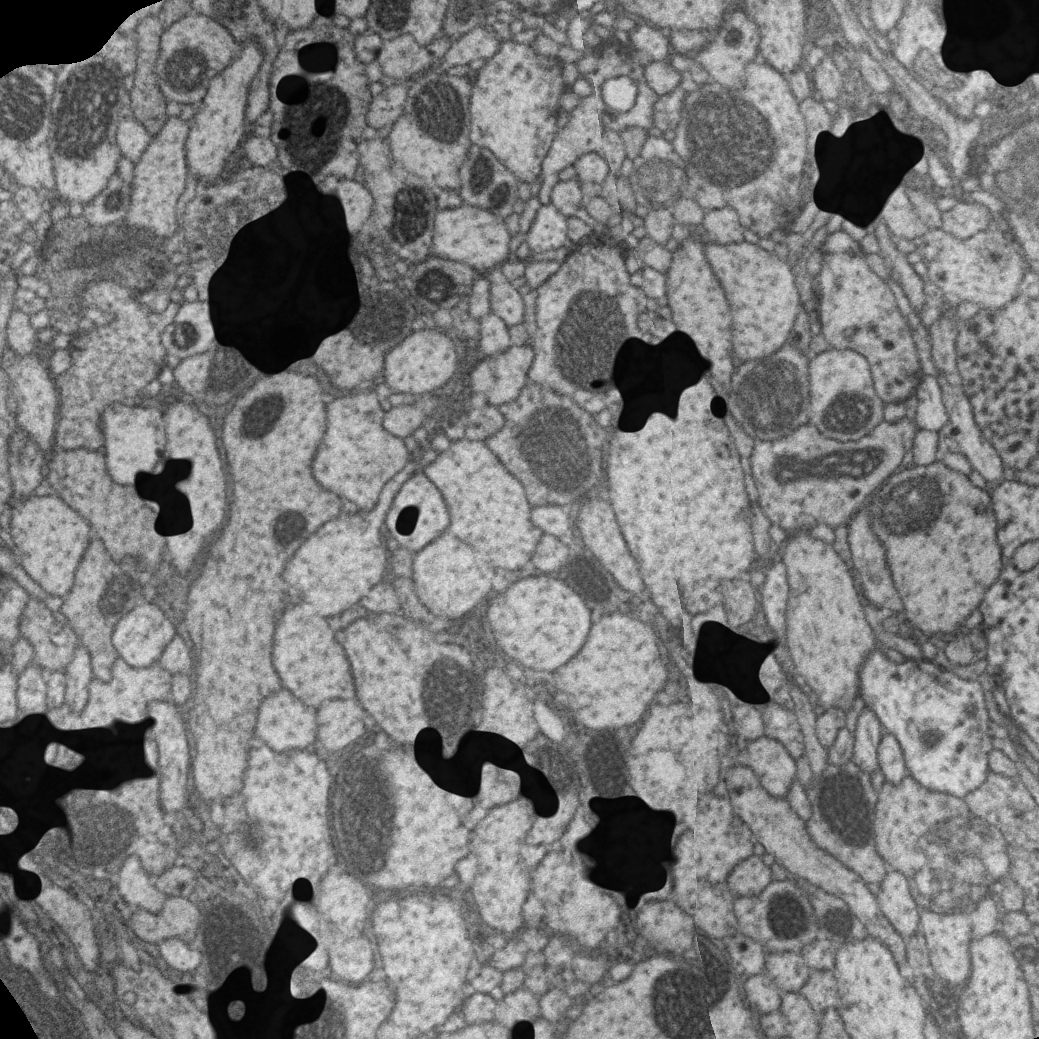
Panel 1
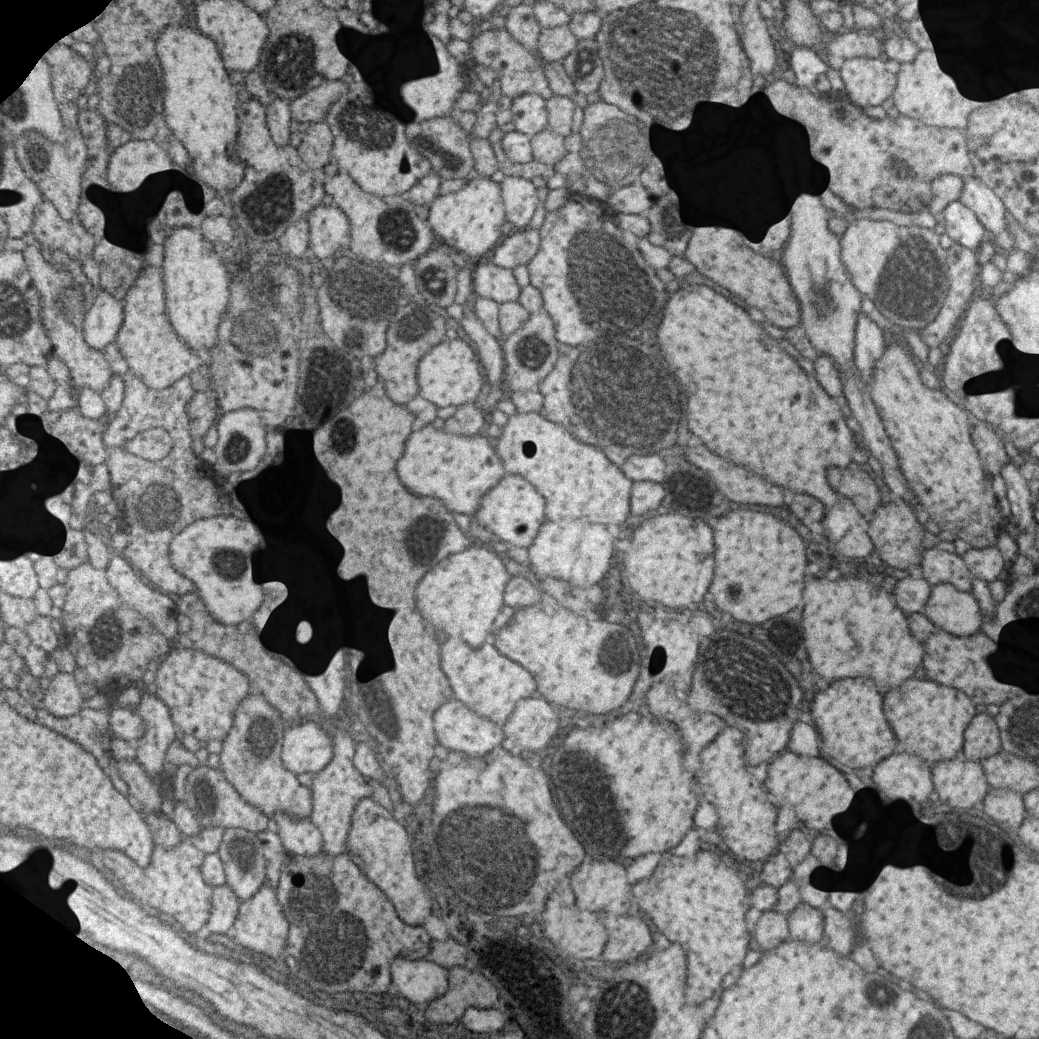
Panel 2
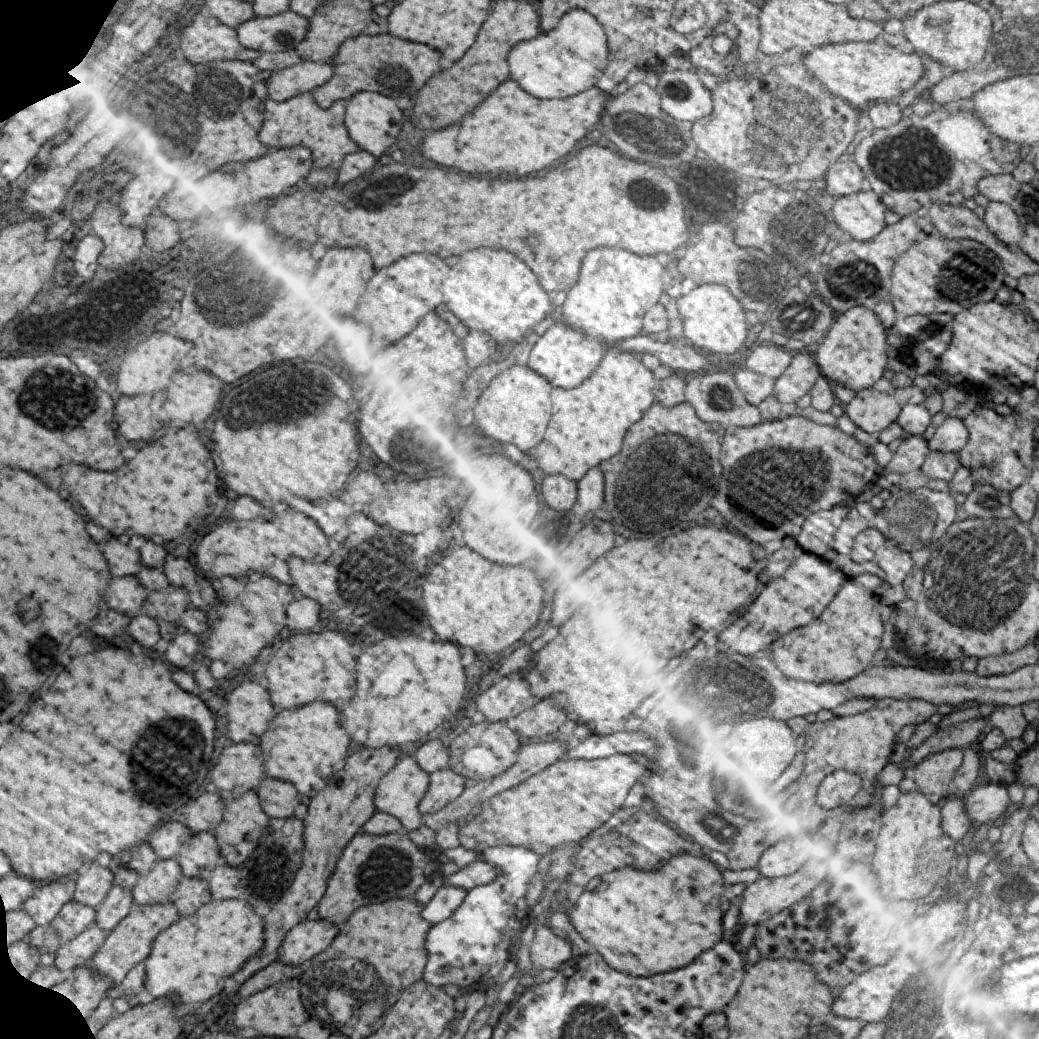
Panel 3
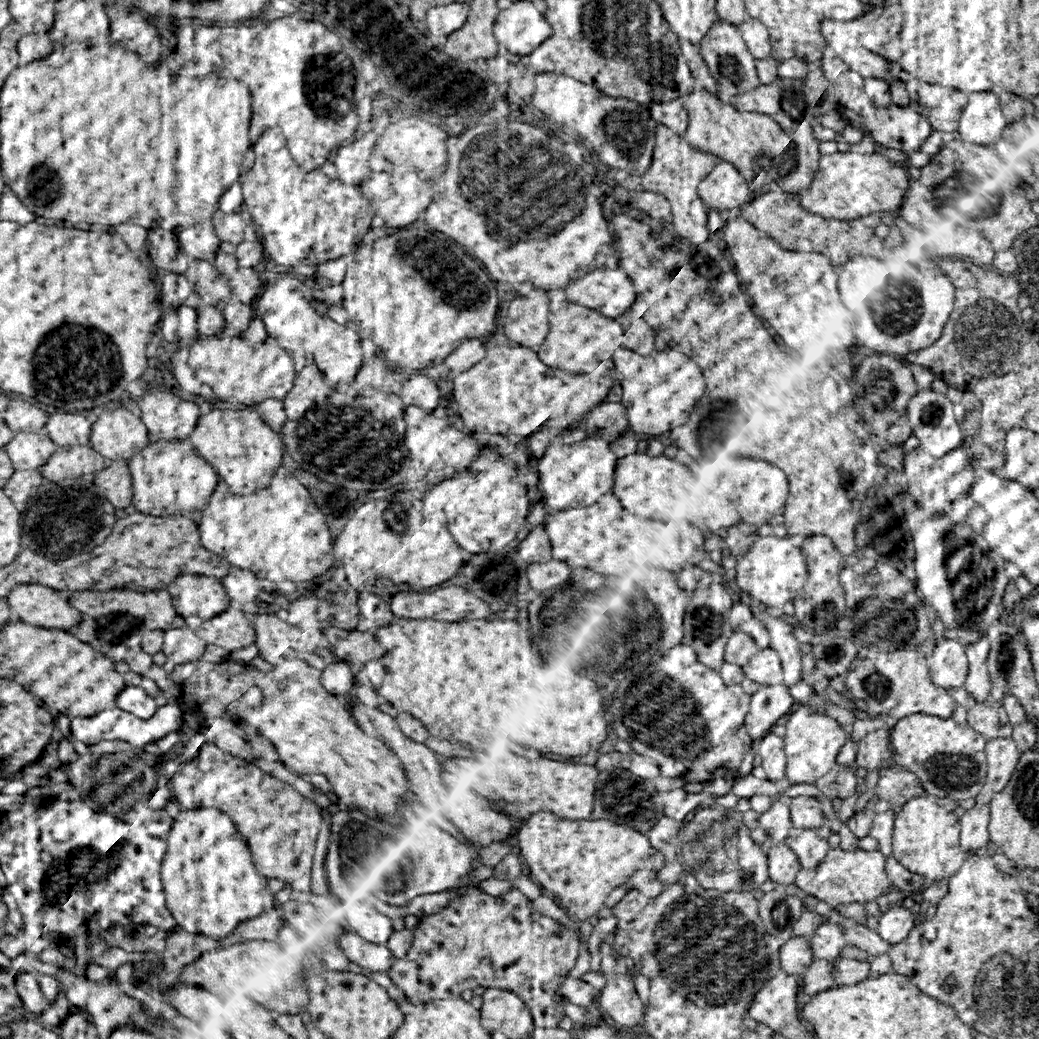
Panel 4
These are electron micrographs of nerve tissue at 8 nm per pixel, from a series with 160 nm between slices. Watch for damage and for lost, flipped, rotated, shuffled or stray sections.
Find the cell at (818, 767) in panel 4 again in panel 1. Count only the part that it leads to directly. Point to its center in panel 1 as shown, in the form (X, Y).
(479, 238)

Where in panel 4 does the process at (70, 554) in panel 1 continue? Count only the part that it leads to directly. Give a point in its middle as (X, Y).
(846, 185)

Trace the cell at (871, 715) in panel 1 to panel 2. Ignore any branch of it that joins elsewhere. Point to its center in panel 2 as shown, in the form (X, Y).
(1017, 491)

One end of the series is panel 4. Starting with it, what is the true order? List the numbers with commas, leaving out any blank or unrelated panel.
4, 2, 3, 1

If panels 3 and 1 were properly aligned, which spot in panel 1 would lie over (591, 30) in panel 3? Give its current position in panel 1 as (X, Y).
(102, 412)

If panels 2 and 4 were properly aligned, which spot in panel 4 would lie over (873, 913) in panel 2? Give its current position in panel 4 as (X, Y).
(140, 284)

